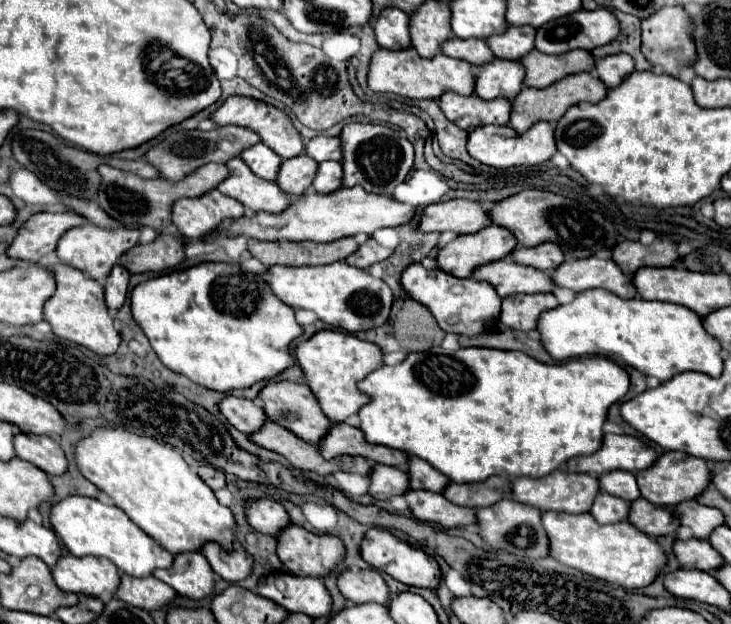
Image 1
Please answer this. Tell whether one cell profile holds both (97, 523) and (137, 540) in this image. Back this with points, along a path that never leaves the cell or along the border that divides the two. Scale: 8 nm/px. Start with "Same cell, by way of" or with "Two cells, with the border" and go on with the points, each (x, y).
Same cell, by way of (118, 534), (134, 542)

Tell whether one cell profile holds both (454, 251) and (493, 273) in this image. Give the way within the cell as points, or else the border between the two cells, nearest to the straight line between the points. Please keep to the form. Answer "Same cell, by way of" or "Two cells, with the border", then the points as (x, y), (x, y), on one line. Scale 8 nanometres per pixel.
Two cells, with the border (471, 277), (471, 274), (474, 272), (474, 269), (476, 267), (479, 267), (480, 265), (494, 263), (494, 261), (506, 258)

